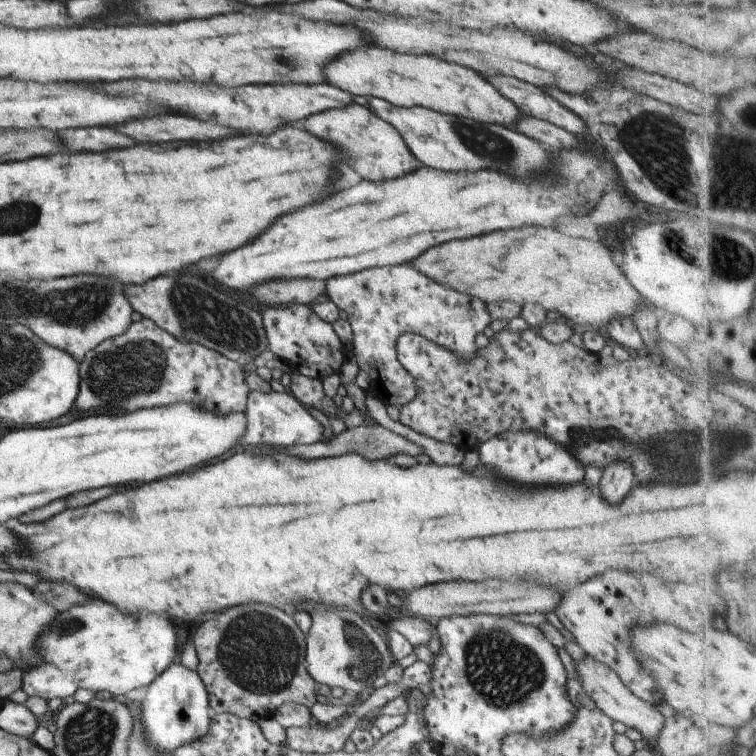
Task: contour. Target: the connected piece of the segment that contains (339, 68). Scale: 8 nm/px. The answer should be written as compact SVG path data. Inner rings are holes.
M355 50L345 52L325 62L323 74L331 86L337 86L353 96L377 96L395 106L423 106L435 112L463 116L475 122L497 124L515 128L513 124L523 118L521 110L508 98L503 98L485 78L469 68L443 62L439 58L419 54L391 54L389 50Z

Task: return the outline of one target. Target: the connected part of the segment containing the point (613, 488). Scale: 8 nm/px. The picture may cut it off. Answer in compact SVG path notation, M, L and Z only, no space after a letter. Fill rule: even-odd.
M623 462L609 464L607 468L602 469L600 478L601 480L599 480L599 484L597 484L599 494L601 494L601 498L605 498L605 502L611 504L611 506L613 506L613 504L619 504L619 502L627 496L629 488L631 488L631 484L633 484L631 470L629 470L629 466L623 464Z

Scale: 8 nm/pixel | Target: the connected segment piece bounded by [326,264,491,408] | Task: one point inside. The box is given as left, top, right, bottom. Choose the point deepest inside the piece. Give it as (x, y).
(381, 304)

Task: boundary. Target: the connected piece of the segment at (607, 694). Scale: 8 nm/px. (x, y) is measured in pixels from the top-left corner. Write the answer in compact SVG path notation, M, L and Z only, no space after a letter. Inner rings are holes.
M584 654L580 660L573 660L573 668L583 691L593 701L597 709L607 715L613 722L621 722L626 728L637 730L641 734L641 738L646 742L645 746L651 747L654 745L655 738L659 734L664 721L663 716L655 709L655 704L646 703L633 696L609 666L593 660L587 654Z

